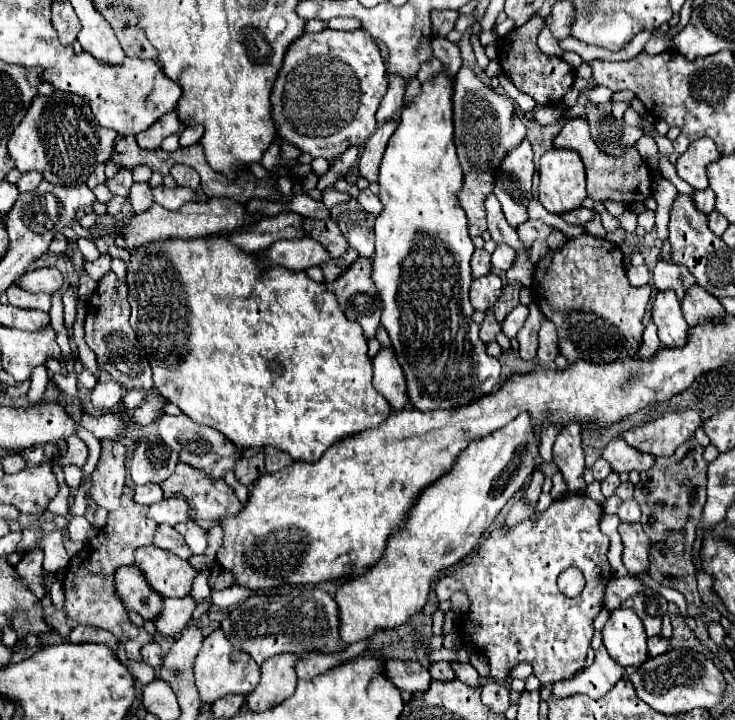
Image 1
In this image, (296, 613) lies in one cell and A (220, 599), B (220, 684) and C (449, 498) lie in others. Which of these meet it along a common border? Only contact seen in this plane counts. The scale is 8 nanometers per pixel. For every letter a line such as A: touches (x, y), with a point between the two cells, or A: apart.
A: touches (242, 602)
B: touches (237, 647)
C: touches (339, 623)

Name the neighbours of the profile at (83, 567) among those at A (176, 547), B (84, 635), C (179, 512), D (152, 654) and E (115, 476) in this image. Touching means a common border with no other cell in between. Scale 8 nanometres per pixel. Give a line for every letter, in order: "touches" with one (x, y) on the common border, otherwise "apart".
A: touches (153, 533)
B: touches (96, 627)
C: touches (149, 517)
D: touches (143, 646)
E: touches (119, 499)

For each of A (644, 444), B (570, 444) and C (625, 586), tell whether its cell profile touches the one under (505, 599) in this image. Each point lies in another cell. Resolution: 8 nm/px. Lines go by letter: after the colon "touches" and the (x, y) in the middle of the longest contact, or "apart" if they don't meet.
A: apart
B: touches (577, 491)
C: touches (605, 591)

